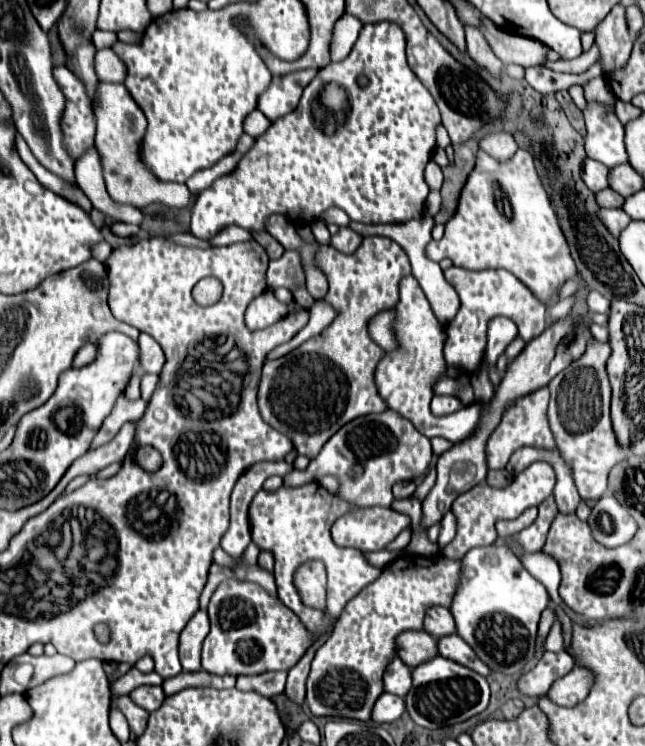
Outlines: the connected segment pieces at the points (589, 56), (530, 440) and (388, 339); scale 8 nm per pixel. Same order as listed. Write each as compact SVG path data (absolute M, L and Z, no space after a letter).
M594 43L592 49L588 53L582 53L578 59L572 59L572 61L552 61L548 67L554 69L554 71L566 71L566 73L582 73L586 71L596 59L598 59L600 51L598 51L598 45Z
M542 387L542 389L536 389L536 391L520 397L504 411L500 425L492 431L492 435L488 437L488 443L486 443L488 469L504 469L506 463L510 461L512 453L522 447L536 447L536 449L546 449L546 451L556 449L556 441L554 441L554 435L552 435L552 431L548 427L548 419L546 419L548 397L550 397L548 387Z
M382 311L370 321L370 337L388 353L398 349L398 339L394 333L394 319L396 319L394 311L388 311L388 313Z

